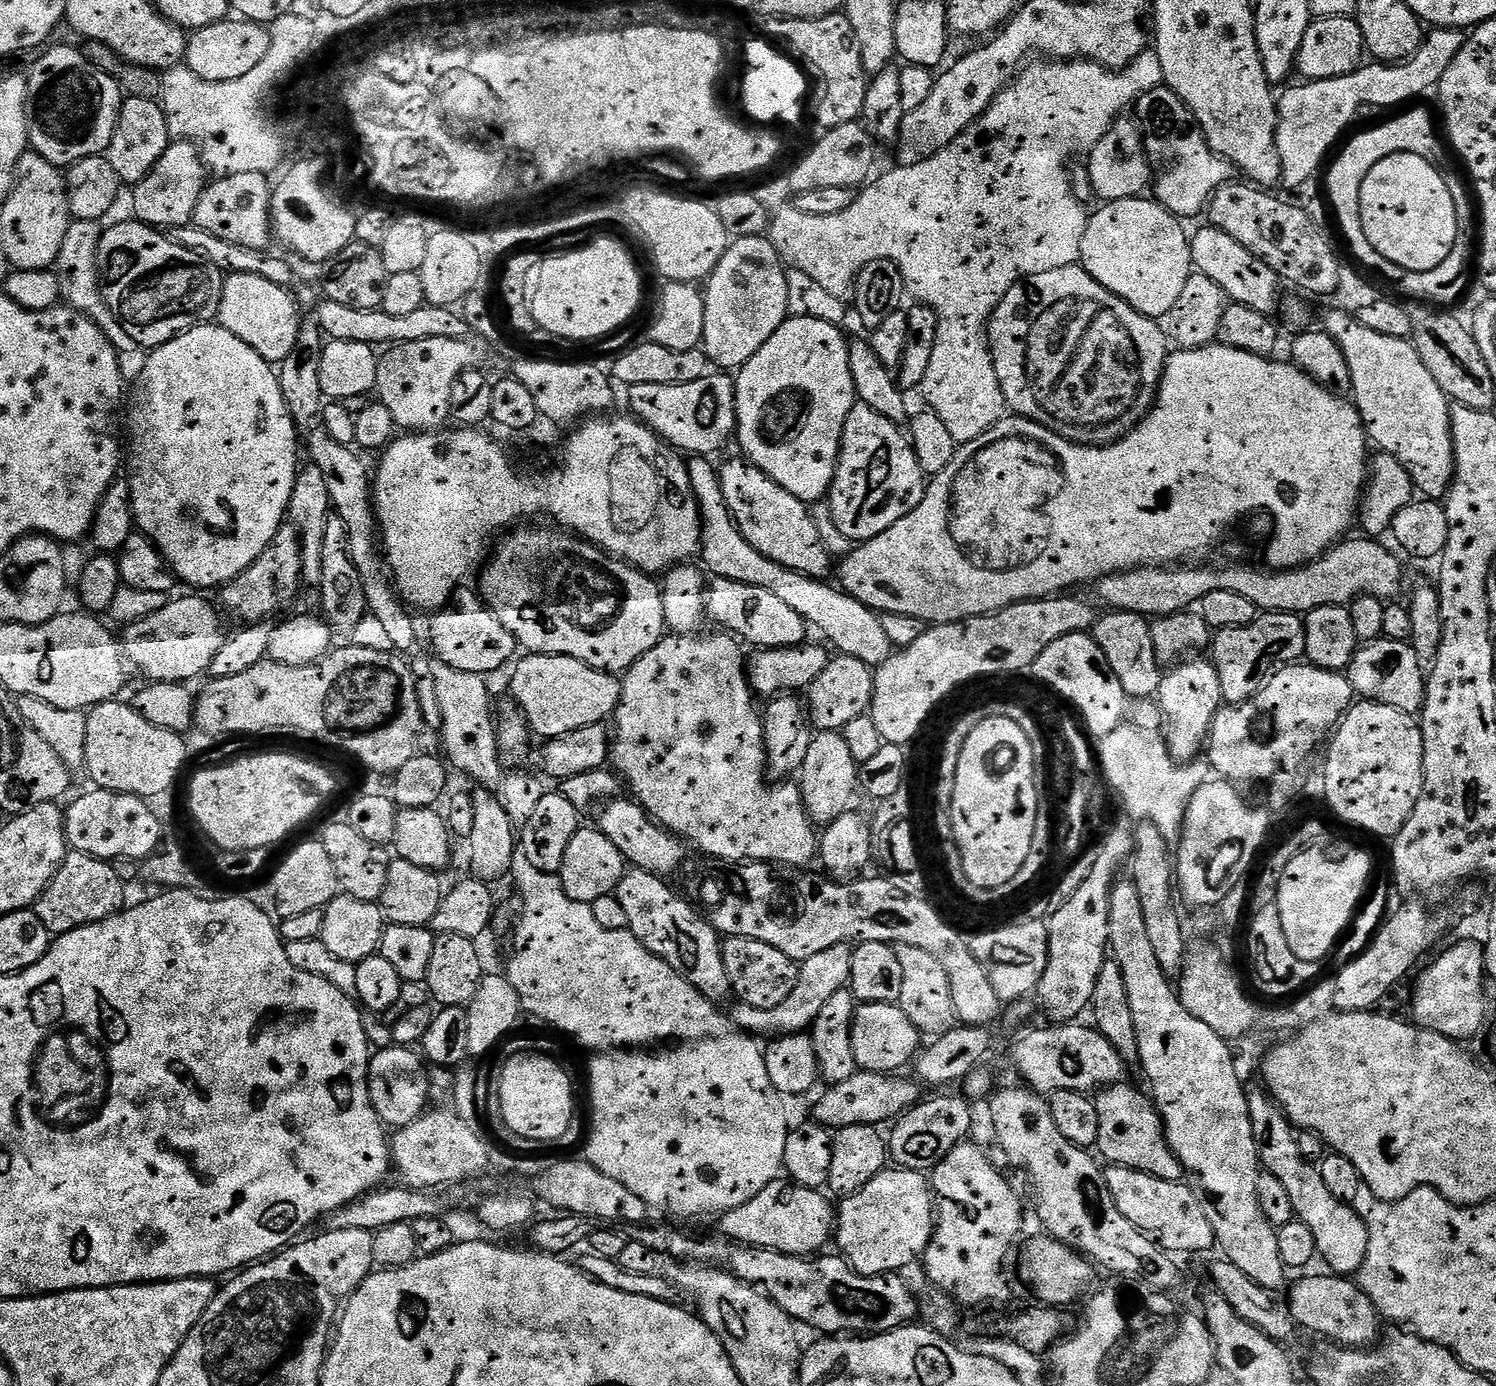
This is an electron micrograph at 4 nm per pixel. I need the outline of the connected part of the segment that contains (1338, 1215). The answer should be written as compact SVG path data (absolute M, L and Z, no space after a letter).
M1257 1086L1248 1092L1248 1109L1261 1169L1278 1178L1282 1186L1286 1186L1290 1206L1294 1206L1295 1219L1310 1226L1310 1234L1314 1234L1317 1257L1321 1261L1324 1259L1335 1275L1355 1277L1362 1262L1366 1262L1366 1222L1362 1222L1362 1218L1350 1204L1343 1204L1338 1198L1334 1198L1334 1194L1330 1194L1330 1190L1326 1190L1326 1182L1322 1182L1319 1167L1304 1159L1297 1129L1289 1122L1283 1108L1263 1087Z

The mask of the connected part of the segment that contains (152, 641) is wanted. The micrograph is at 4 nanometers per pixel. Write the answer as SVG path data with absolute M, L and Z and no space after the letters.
M188 595L192 596L161 603L155 610L133 619L122 635L127 663L131 667L133 664L142 675L149 676L149 681L191 682L200 674L206 674L212 667L214 656L225 649L227 635L220 627L219 609L198 597L201 595Z

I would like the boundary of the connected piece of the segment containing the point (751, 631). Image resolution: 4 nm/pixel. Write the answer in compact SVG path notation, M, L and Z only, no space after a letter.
M713 579L706 588L707 615L717 620L721 629L735 634L741 641L756 644L757 649L795 648L805 643L809 625L786 602L781 602L770 590L758 586L736 584L732 580Z

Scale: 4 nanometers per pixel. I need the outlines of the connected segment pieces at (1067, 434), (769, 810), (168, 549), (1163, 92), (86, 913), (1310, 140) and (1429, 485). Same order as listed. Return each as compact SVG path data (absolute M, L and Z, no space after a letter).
M1079 263L1062 266L1058 270L1046 270L1046 274L1034 274L1018 281L1002 298L1002 302L998 302L988 320L988 348L992 351L994 374L998 374L1005 405L1015 415L1025 416L1027 420L1038 422L1049 428L1051 432L1056 432L1075 443L1098 445L1113 444L1115 440L1121 440L1127 432L1133 432L1144 421L1156 403L1160 379L1164 377L1164 364L1170 355L1170 341L1165 336L1163 327L1153 317L1142 315L1122 298L1106 290Z
M715 630L709 636L702 636L703 634L691 634L691 635L665 635L664 639L658 642L658 646L654 646L654 650L646 650L646 654L642 654L642 658L638 658L638 662L634 662L629 666L627 672L623 673L622 683L620 685L620 701L616 707L614 713L614 721L616 720L616 728L614 724L614 731L610 736L610 764L614 769L616 776L626 785L630 791L631 799L635 800L636 803L640 804L645 812L660 825L661 828L666 828L674 835L680 837L681 840L687 842L689 845L692 844L700 852L705 852L708 856L713 856L716 860L732 860L731 862L763 862L766 864L774 864L777 866L808 866L808 864L817 859L818 856L818 832L814 827L810 817L808 817L808 811L804 805L804 799L800 793L800 785L796 782L772 782L772 785L768 785L769 781L766 779L766 757L764 755L764 718L761 709L756 709L756 703L758 703L757 697L754 695L752 685L748 683L748 670L746 667L746 652L742 647L741 641L737 639L735 635L729 634L724 630Z
M209 322L207 324L201 324L198 328L191 328L189 332L183 332L181 336L175 336L170 342L166 342L162 346L151 349L148 354L148 361L146 362L146 370L142 370L140 377L134 382L133 390L130 392L130 404L132 400L132 409L127 409L126 412L126 432L132 435L132 445L127 445L126 448L126 479L130 486L130 494L132 495L132 519L135 527L139 531L143 532L145 536L150 537L156 544L156 548L164 556L165 562L172 567L175 579L182 585L189 584L189 589L202 590L198 588L213 588L213 590L219 589L225 584L229 584L230 581L236 580L238 574L242 574L253 564L258 557L262 554L262 550L266 550L266 546L270 545L271 539L274 538L276 533L283 524L286 523L286 517L288 514L288 503L292 500L292 491L294 490L294 482L296 481L296 474L298 471L298 463L296 464L296 435L298 435L298 429L295 422L292 420L291 414L288 413L288 407L286 402L282 398L282 390L280 389L279 375L274 371L273 365L268 361L263 360L259 354L250 346L246 346L246 342L242 342L242 338L234 338L234 334L230 334L230 330L221 328L219 323Z
M1166 86L1139 96L1134 101L1135 108L1134 120L1144 137L1144 152L1152 164L1156 203L1181 218L1196 216L1199 212L1201 215L1212 195L1233 179L1232 164L1212 151L1192 111Z
M69 851L46 890L36 899L34 911L38 918L42 918L42 926L46 926L53 937L58 937L70 930L78 930L115 916L125 907L124 892L126 885L118 878L118 874L114 874L109 861L85 852Z
M1432 28L1425 35L1420 49L1409 60L1402 60L1399 64L1368 62L1342 78L1310 80L1299 82L1293 88L1285 87L1285 92L1278 96L1276 122L1276 152L1280 156L1283 187L1300 188L1319 170L1320 163L1322 168L1337 147L1336 139L1353 126L1360 104L1375 110L1399 109L1409 102L1419 101L1416 99L1426 95L1431 88L1433 91L1439 85L1442 74L1446 74L1450 62L1454 62L1454 54L1462 50L1465 39L1461 29Z
M1340 308L1332 309L1324 318L1323 329L1333 337L1346 356L1350 365L1352 398L1364 429L1371 443L1385 455L1398 458L1398 462L1411 475L1413 487L1423 497L1439 501L1447 497L1449 487L1456 475L1452 438L1452 404L1448 396L1431 377L1430 370L1422 362L1415 345L1409 340L1391 338L1386 334L1375 333L1370 327L1362 326L1359 319Z

